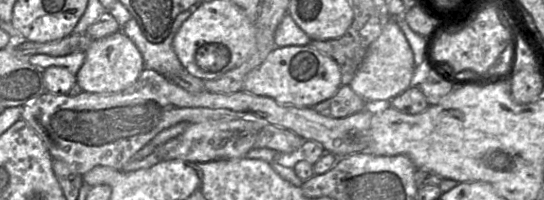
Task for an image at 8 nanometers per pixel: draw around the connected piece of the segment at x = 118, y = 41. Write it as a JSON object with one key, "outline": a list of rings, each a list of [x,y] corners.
{"outline":[[[119,30],[102,39],[93,39],[85,51],[85,60],[76,74],[83,92],[110,94],[130,87],[145,69],[143,57],[135,44]]]}

